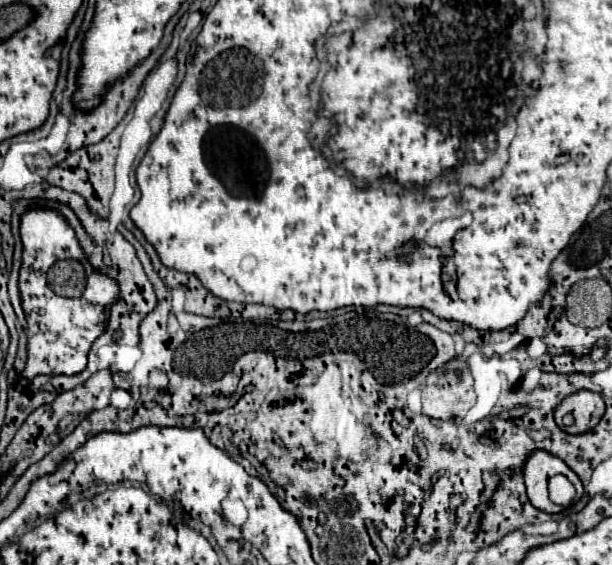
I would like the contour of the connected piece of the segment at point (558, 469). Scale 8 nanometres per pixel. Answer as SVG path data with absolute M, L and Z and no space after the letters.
M537 450L533 452L527 462L525 462L525 486L527 486L527 496L529 496L529 502L543 510L543 512L549 512L549 514L555 514L555 512L561 512L563 508L553 504L549 500L549 492L547 492L547 486L549 486L549 478L555 476L555 474L563 474L569 478L569 482L575 486L577 490L577 498L583 498L585 490L583 490L583 484L579 480L579 476L563 462L559 460L557 456L545 452L545 450Z

